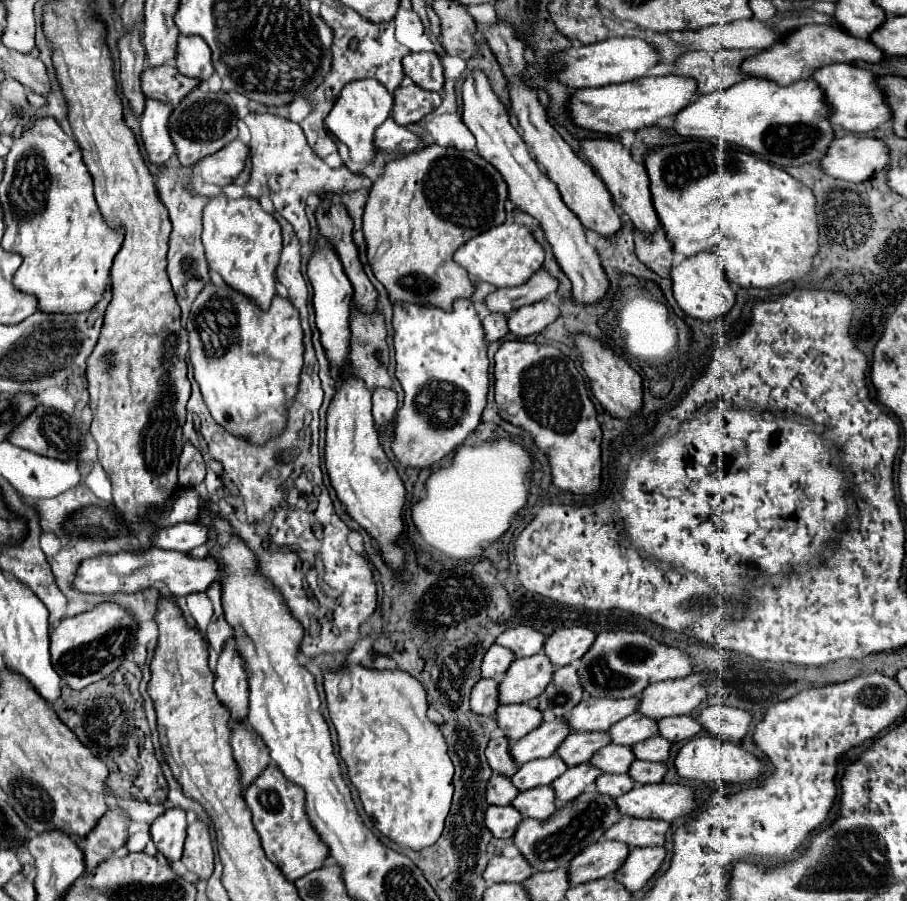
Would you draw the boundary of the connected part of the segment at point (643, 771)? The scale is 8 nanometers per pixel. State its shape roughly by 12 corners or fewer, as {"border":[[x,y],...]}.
{"border":[[633,761],[629,777],[639,785],[659,783],[665,763]]}

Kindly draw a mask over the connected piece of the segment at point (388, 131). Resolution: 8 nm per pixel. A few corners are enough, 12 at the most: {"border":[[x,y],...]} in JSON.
{"border":[[389,117],[375,133],[377,149],[411,153],[421,139]]}

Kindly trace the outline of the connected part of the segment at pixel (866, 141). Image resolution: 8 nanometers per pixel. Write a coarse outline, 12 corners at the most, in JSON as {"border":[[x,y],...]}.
{"border":[[845,135],[821,167],[859,183],[883,171],[889,147],[875,137]]}

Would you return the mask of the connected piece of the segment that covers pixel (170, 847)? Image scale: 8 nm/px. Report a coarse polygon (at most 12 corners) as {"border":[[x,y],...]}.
{"border":[[169,809],[153,823],[151,839],[169,863],[181,859],[187,821]]}

